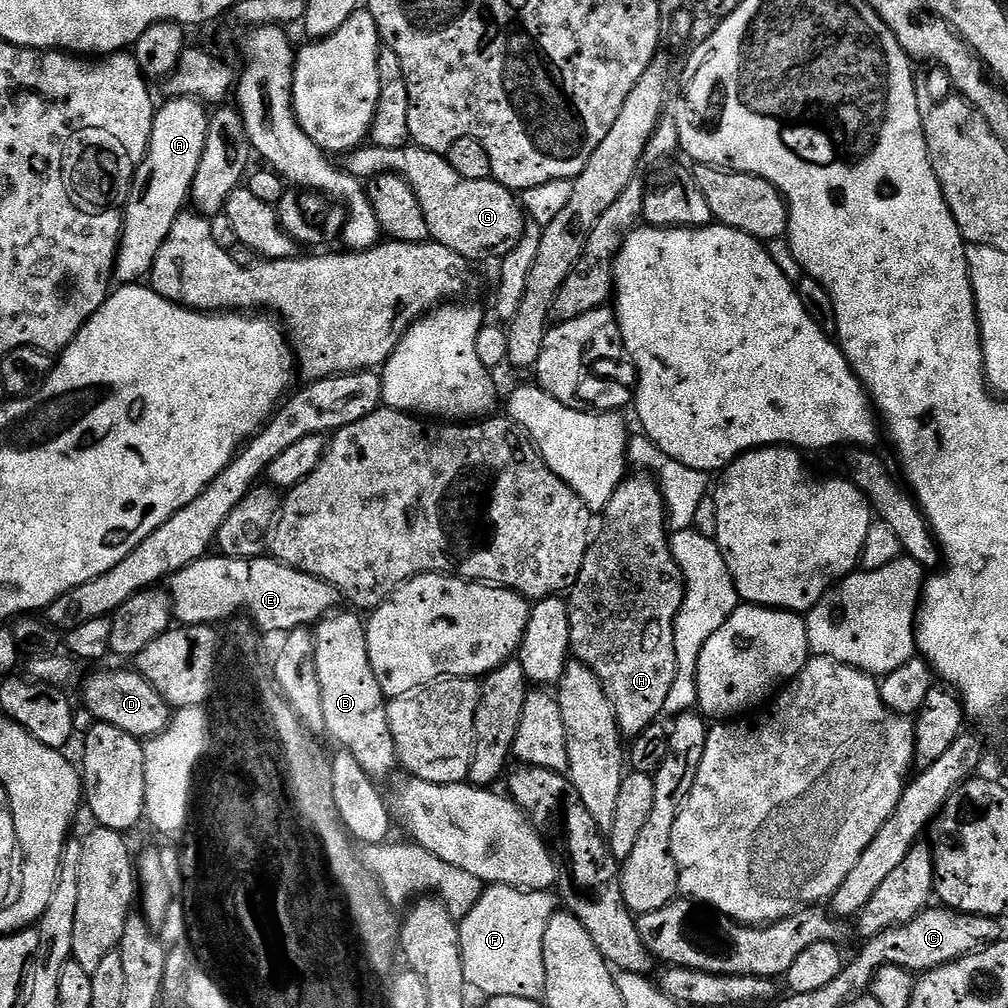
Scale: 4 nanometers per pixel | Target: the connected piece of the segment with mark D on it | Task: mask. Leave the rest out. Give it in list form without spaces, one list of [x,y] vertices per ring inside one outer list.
[[[135,670],[94,673],[84,684],[82,704],[96,722],[118,726],[118,730],[126,730],[126,734],[137,738],[153,737],[167,730],[174,715],[162,694],[158,694],[158,690],[154,690],[154,686],[150,686],[150,682],[146,682],[146,678],[142,678]]]

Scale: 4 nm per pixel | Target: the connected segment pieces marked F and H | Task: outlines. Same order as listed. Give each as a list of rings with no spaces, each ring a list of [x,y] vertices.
[[[505,884],[485,887],[473,909],[459,921],[465,985],[485,992],[488,998],[505,996],[543,1001],[546,926],[557,910],[557,897],[548,890],[530,892]]]
[[[632,474],[614,490],[602,519],[604,529],[595,533],[584,555],[584,568],[567,593],[571,655],[585,664],[602,682],[606,698],[616,707],[616,720],[625,737],[635,738],[661,719],[676,677],[674,622],[684,601],[684,575],[672,556],[670,529],[666,523],[664,496],[648,474]]]

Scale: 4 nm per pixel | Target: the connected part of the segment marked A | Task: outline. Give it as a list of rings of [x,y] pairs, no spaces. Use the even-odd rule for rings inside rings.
[[[182,96],[168,98],[165,101],[164,105],[161,103],[156,109],[148,153],[135,165],[134,175],[131,177],[131,189],[123,208],[124,230],[120,234],[120,246],[116,250],[114,269],[115,279],[121,285],[143,281],[151,273],[154,258],[158,258],[158,250],[162,248],[162,242],[166,242],[166,234],[170,234],[170,226],[174,226],[174,222],[189,203],[192,194],[192,179],[194,174],[198,174],[198,162],[202,162],[202,146],[206,146],[209,109],[199,100],[191,100]]]

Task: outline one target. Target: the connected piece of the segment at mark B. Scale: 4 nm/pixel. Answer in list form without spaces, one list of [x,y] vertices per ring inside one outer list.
[[[347,611],[325,615],[314,628],[324,732],[332,735],[343,751],[354,754],[364,772],[379,778],[398,768],[394,738],[388,725],[388,705],[370,666],[365,621],[359,620],[355,611]]]

